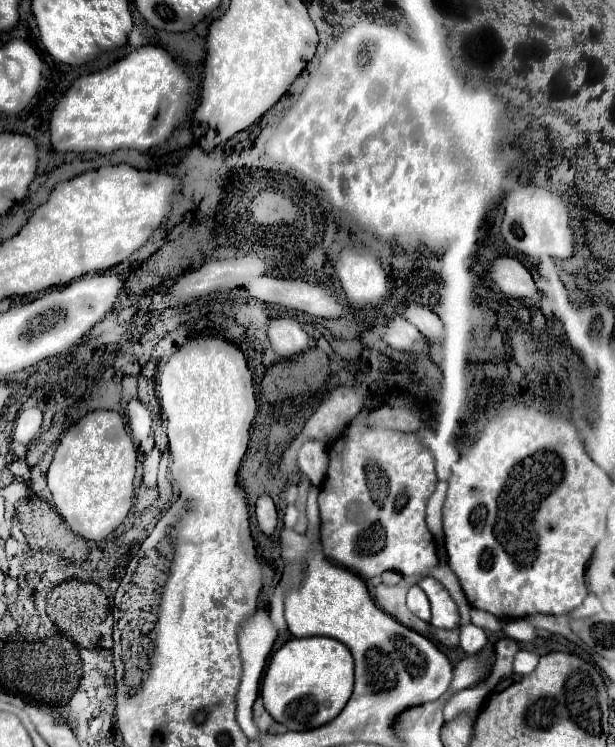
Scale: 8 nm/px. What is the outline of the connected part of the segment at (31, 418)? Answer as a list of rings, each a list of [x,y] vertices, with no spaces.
[[[36,407],[22,409],[16,419],[16,428],[12,437],[12,450],[16,456],[24,459],[31,441],[41,430],[42,411]]]

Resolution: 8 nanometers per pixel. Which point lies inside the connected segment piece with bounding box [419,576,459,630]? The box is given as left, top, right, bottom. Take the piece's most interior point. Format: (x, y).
(444, 614)

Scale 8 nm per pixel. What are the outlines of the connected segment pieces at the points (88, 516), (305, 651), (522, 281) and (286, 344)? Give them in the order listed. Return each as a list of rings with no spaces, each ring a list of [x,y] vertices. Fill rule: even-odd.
[[[95,410],[73,424],[59,440],[47,482],[57,514],[81,538],[105,540],[127,516],[133,502],[137,452],[119,412]]]
[[[325,636],[291,638],[269,660],[261,684],[265,710],[289,730],[311,730],[331,722],[353,692],[353,656],[339,640]]]
[[[497,258],[497,270],[491,270],[491,278],[509,298],[541,298],[541,292],[537,290],[529,270],[515,258]]]
[[[277,318],[277,320],[271,320],[269,324],[267,336],[271,342],[271,350],[281,360],[289,360],[291,352],[293,352],[293,358],[297,358],[309,348],[309,334],[303,330],[303,326],[297,320],[293,320],[293,326],[291,326],[291,320],[293,318]]]

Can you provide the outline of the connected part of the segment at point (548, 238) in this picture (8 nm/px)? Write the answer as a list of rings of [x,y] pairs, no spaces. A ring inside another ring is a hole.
[[[535,184],[519,186],[507,194],[505,200],[505,218],[501,226],[503,240],[525,256],[541,258],[551,256],[555,260],[567,260],[575,256],[575,236],[569,224],[569,210],[563,200]]]

